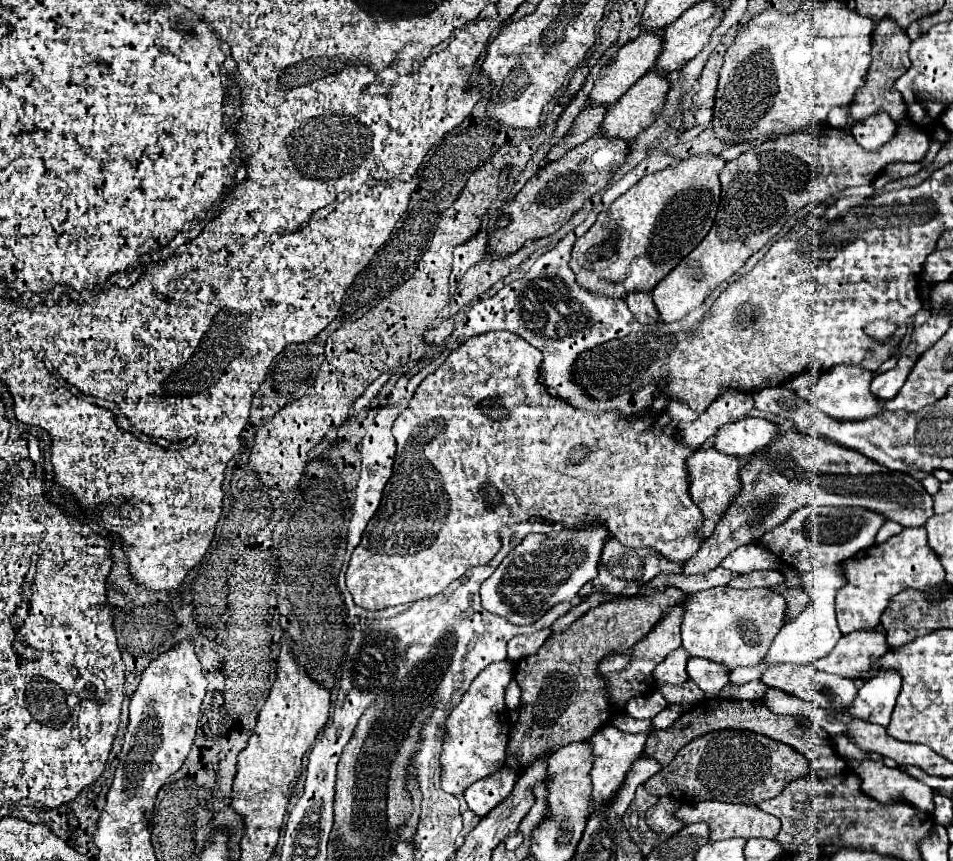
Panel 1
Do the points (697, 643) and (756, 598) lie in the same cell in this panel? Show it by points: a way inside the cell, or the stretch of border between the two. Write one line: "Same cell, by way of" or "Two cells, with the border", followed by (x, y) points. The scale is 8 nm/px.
Same cell, by way of (705, 630), (716, 624)

